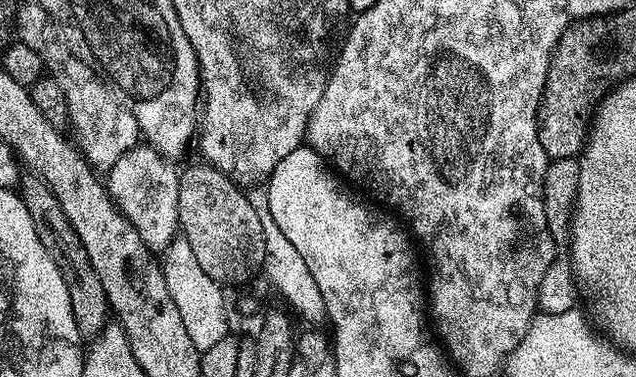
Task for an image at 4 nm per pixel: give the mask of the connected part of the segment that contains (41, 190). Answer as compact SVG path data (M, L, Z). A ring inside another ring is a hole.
M33 173L26 174L19 183L19 194L27 205L27 213L31 213L31 221L35 221L35 233L39 233L39 241L51 253L59 273L63 273L63 281L67 281L67 293L71 297L71 313L75 313L75 325L79 329L82 340L92 341L101 334L111 319L107 293L103 293L103 281L99 281L99 273L92 268L91 257L87 257L87 249L83 249L83 241L79 241L79 233L71 227L63 205L59 205L59 197L43 180Z

